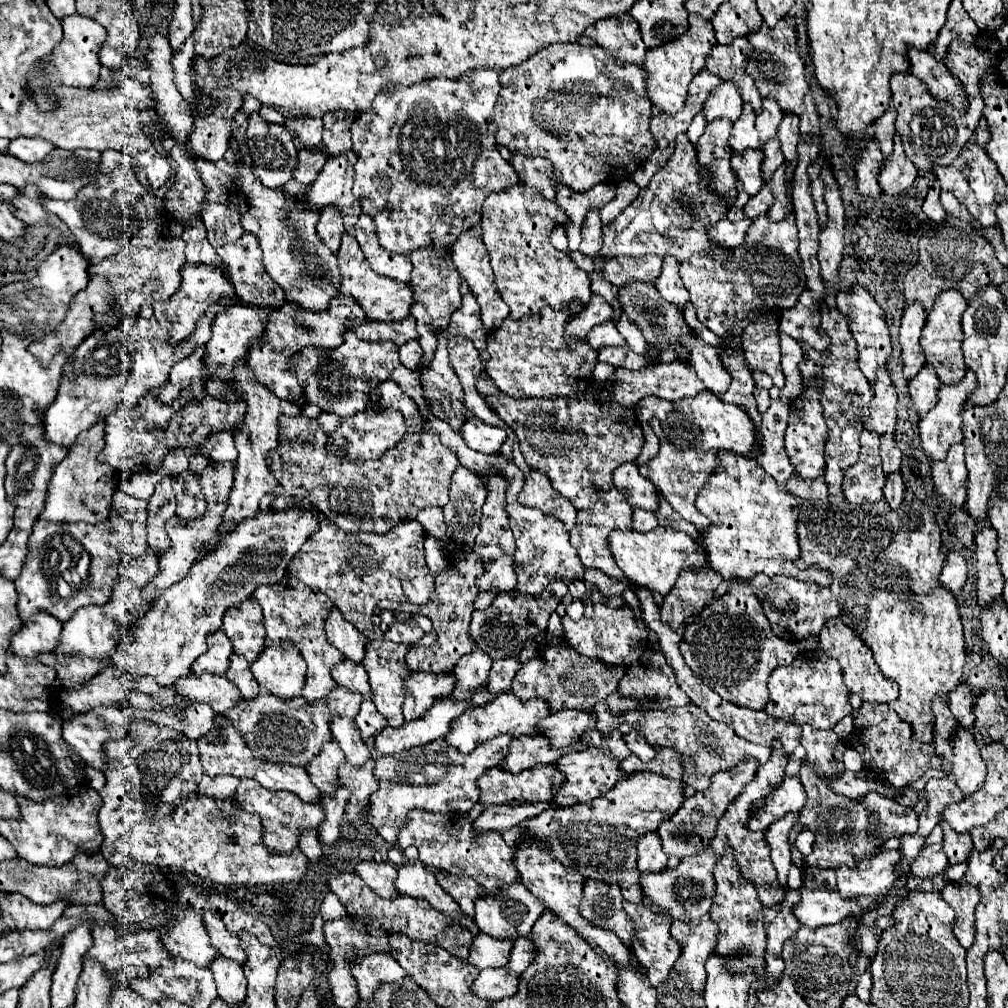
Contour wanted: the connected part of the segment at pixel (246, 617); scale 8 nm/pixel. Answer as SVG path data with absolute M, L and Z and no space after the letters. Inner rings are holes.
M254 599L244 603L242 607L232 607L226 613L224 627L228 639L234 645L234 653L254 663L264 651L264 625L262 625L262 609Z

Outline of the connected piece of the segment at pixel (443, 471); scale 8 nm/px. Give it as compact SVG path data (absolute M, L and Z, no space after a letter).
M282 415L280 419L280 439L278 439L278 449L274 453L270 471L278 479L278 483L284 487L288 497L300 497L300 493L308 493L310 503L320 509L330 521L334 521L342 531L346 533L356 533L356 531L385 534L398 523L412 521L416 519L416 513L428 505L444 507L448 503L448 489L450 489L450 479L454 469L460 465L458 457L442 447L438 435L434 431L420 433L420 435L406 435L398 445L388 449L382 459L378 461L340 461L340 459L330 459L326 455L326 439L328 435L318 427L314 419L308 417L286 417Z

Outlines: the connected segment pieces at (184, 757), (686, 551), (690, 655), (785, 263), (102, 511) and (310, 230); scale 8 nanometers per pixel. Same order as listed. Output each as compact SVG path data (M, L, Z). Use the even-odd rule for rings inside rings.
M152 721L140 723L144 725L140 725L138 735L128 735L116 739L114 743L106 743L110 767L106 769L106 785L98 791L104 801L98 817L104 835L100 853L112 867L124 867L126 861L130 861L130 843L122 837L122 831L128 831L132 823L170 819L178 803L198 791L198 783L202 779L196 739L190 739L170 727L160 727Z
M656 527L648 533L612 531L608 543L616 565L624 571L624 575L630 581L650 591L658 591L662 595L666 595L674 587L680 569L698 567L698 563L706 563L706 555L698 549L698 545L686 533L674 531L670 527Z
M732 577L728 593L688 621L680 651L692 673L722 699L750 709L764 709L770 673L780 665L790 665L798 655L798 645L772 633L754 587L748 581Z
M758 215L744 237L744 243L732 249L732 255L728 259L730 263L724 257L714 259L712 255L706 253L694 253L690 259L682 261L680 265L682 283L690 291L690 301L696 305L696 315L700 323L706 325L718 337L738 339L744 327L756 321L758 315L762 315L764 311L784 311L794 307L802 289L806 287L806 277L798 255L798 229L792 215L788 215L782 223L770 223L764 215Z
M102 419L88 431L84 431L74 447L70 447L68 457L54 467L54 475L50 479L50 491L46 497L46 509L42 511L42 521L50 523L100 523L110 517L110 503L116 489L115 470L110 465L102 465L96 457L102 451Z
M242 169L238 177L238 187L246 197L246 207L242 213L242 225L246 231L260 239L264 269L278 283L288 301L296 301L310 311L324 311L334 295L338 295L338 261L332 251L326 251L322 239L318 239L314 227L318 223L316 211L298 211L294 207L294 197L284 197L280 189L268 189L254 179L252 171ZM260 209L294 209L294 211L260 211Z

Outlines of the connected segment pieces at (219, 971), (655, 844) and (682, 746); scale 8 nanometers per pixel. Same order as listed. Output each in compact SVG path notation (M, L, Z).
M218 957L212 963L212 973L218 989L218 997L230 1007L238 1007L246 999L246 977L238 963L226 957Z
M656 833L646 835L638 841L638 871L640 873L664 871L666 861L668 861L668 855L662 851L662 845Z
M600 703L596 707L596 727L604 735L612 733L618 729L620 733L628 733L632 727L640 729L646 739L652 745L660 747L670 747L680 753L684 759L684 783L694 787L696 791L708 789L710 779L718 771L728 771L730 767L746 761L746 759L756 759L760 765L764 765L770 759L770 747L764 745L754 745L750 741L740 739L726 723L714 721L706 711L700 707L694 707L692 703L688 707L678 707L678 709L666 709L666 711L652 711L652 713L620 713L612 715L606 707L606 703Z

